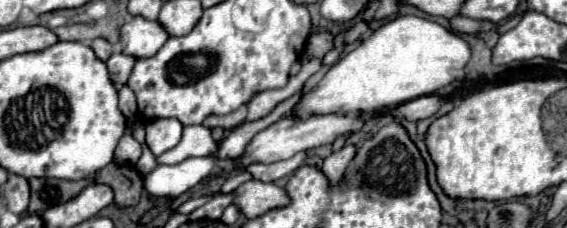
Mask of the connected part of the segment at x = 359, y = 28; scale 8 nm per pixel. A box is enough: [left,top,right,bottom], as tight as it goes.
[343,21,369,45]

